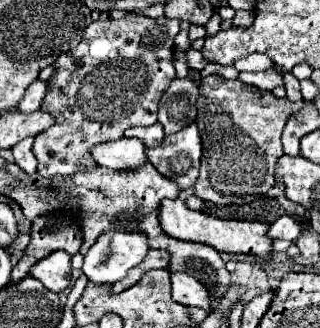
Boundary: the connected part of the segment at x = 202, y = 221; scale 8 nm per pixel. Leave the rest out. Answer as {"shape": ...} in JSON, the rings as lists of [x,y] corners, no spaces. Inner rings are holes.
{"shape":[[[163,199],[161,201],[159,223],[161,223],[161,229],[173,239],[207,243],[207,245],[213,245],[217,251],[225,251],[225,253],[249,253],[249,255],[261,255],[261,257],[271,255],[271,239],[267,237],[267,227],[269,227],[267,223],[219,219],[219,217],[207,215],[203,211],[189,209],[181,199]]]}

